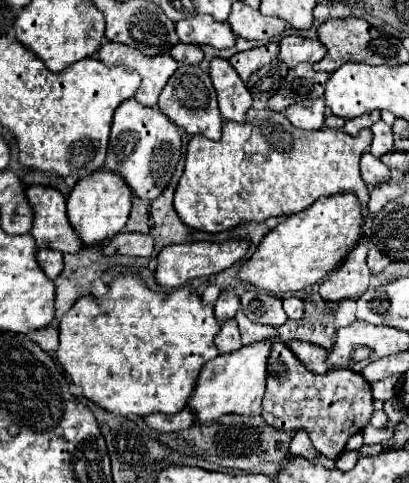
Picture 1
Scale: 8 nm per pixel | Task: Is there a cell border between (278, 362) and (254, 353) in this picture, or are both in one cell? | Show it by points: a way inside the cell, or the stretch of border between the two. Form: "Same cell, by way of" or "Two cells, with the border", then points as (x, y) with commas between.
Two cells, with the border (260, 414), (262, 412), (262, 401), (266, 392), (267, 366), (269, 356), (271, 355), (273, 341)

